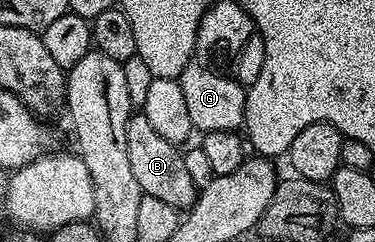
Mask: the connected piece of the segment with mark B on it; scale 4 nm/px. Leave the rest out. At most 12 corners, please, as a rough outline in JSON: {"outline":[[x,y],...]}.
{"outline":[[142,112],[125,128],[137,184],[186,212],[197,188],[184,151]]}

